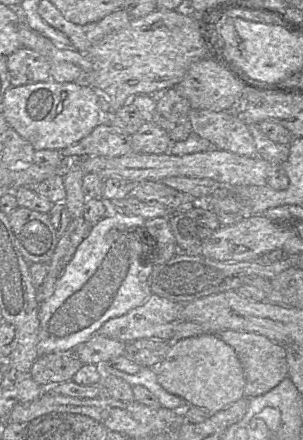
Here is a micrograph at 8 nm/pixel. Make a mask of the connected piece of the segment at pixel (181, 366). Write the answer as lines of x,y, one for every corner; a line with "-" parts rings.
218,334
184,338
171,342
164,360
156,367
158,383
169,393
214,414
244,396
245,376
235,350

